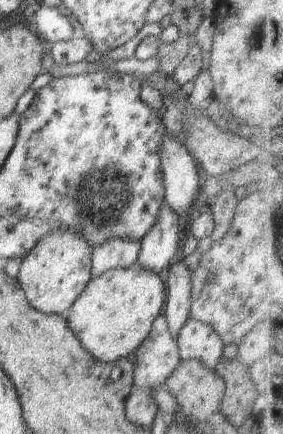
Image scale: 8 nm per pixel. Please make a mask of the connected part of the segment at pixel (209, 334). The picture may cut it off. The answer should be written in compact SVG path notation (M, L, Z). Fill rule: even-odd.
M195 318L184 321L175 339L179 357L183 360L196 359L214 371L223 357L223 343L217 332Z

